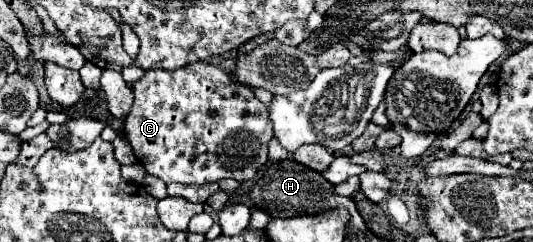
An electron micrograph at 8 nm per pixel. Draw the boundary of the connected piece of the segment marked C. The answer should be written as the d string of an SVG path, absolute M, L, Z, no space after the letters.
M207 62L187 64L177 70L147 70L133 82L133 108L123 120L123 134L145 170L165 184L207 184L223 178L249 180L267 162L267 144L273 138L269 110L257 100L253 90L239 84L231 74Z

